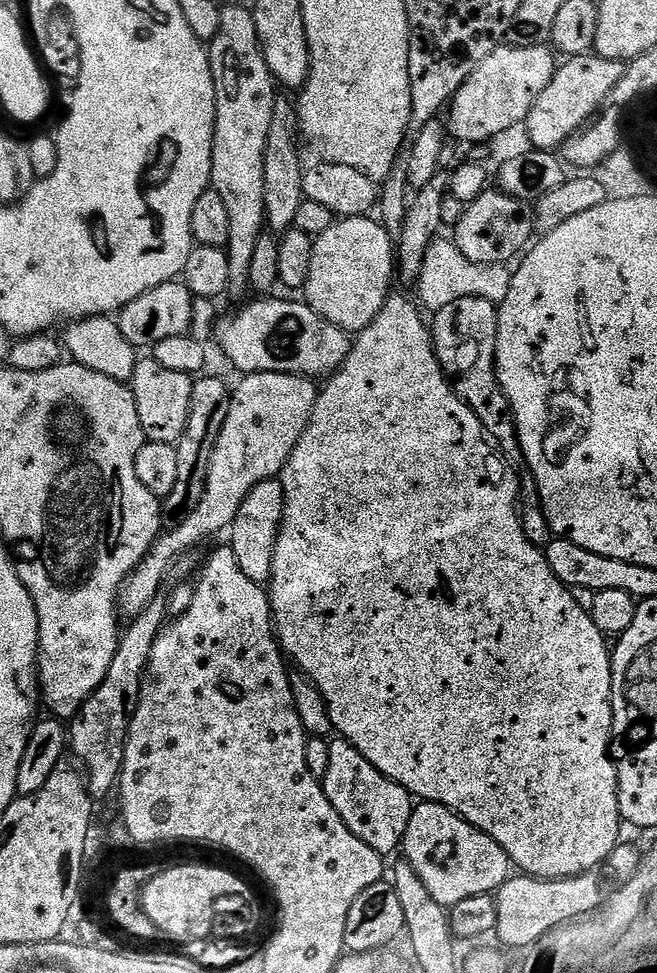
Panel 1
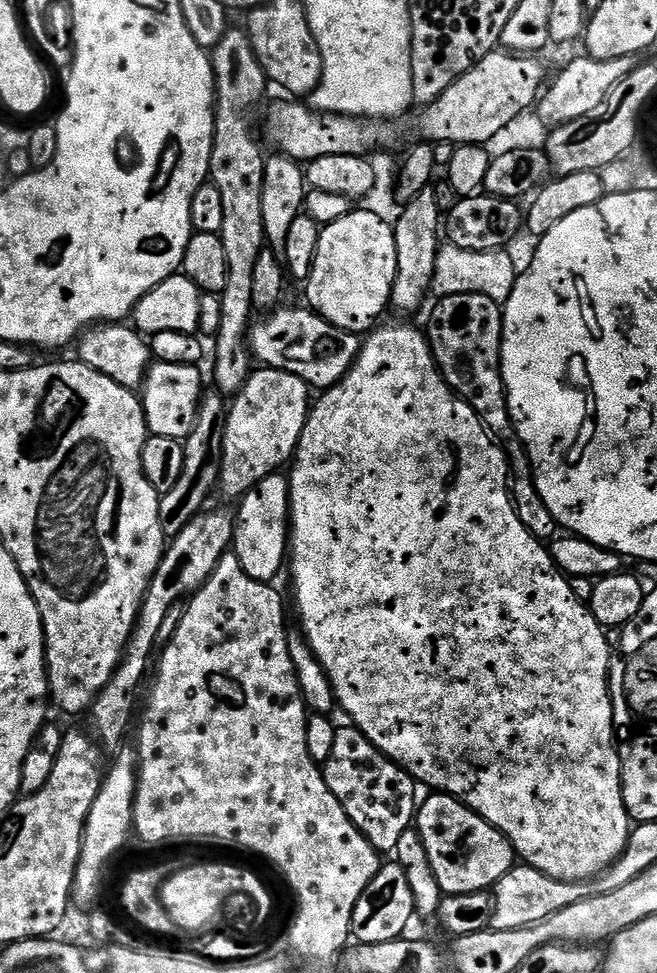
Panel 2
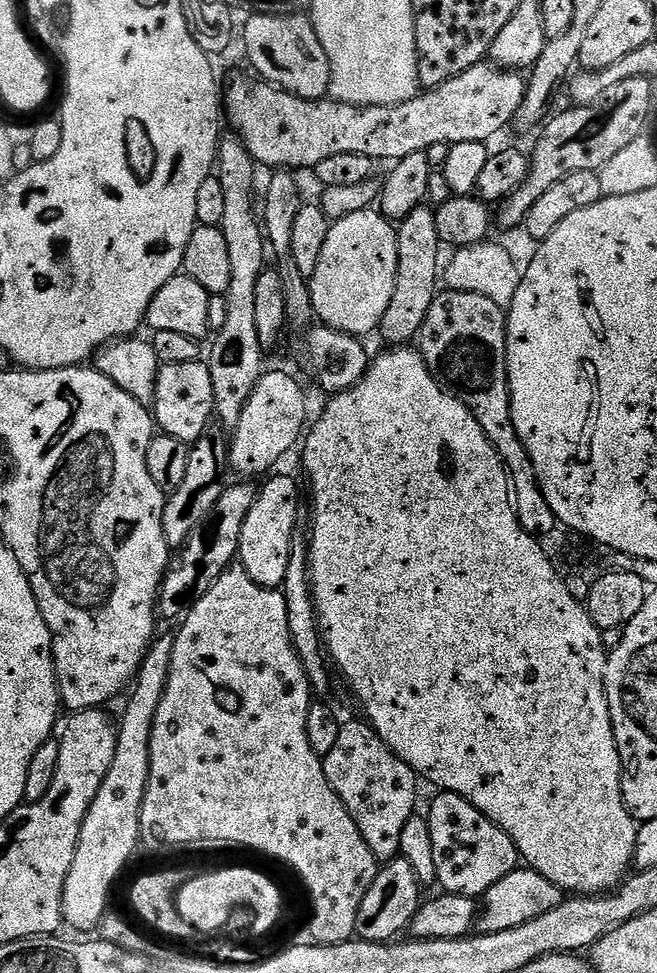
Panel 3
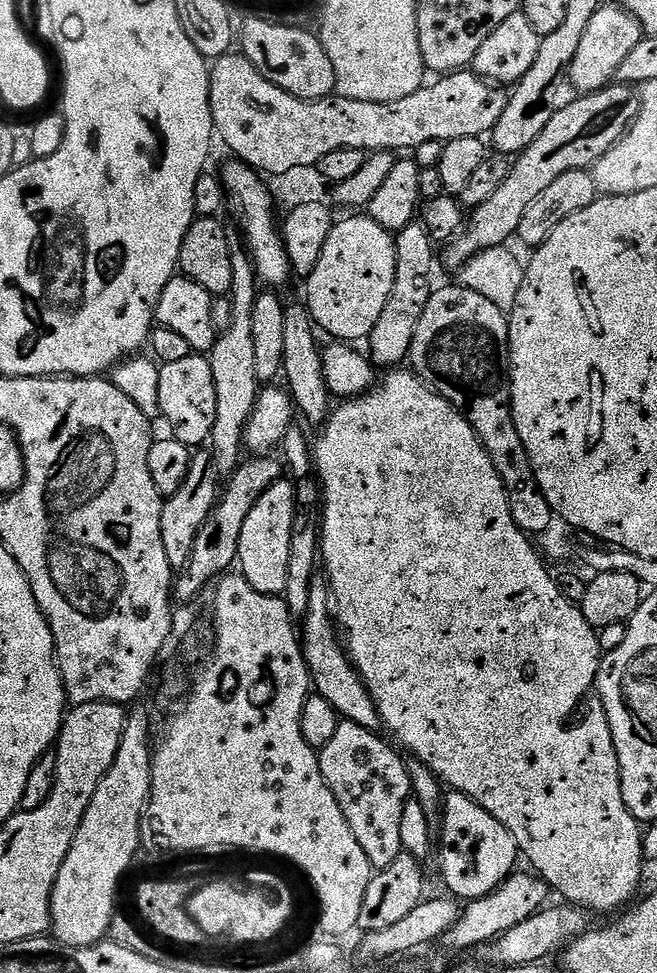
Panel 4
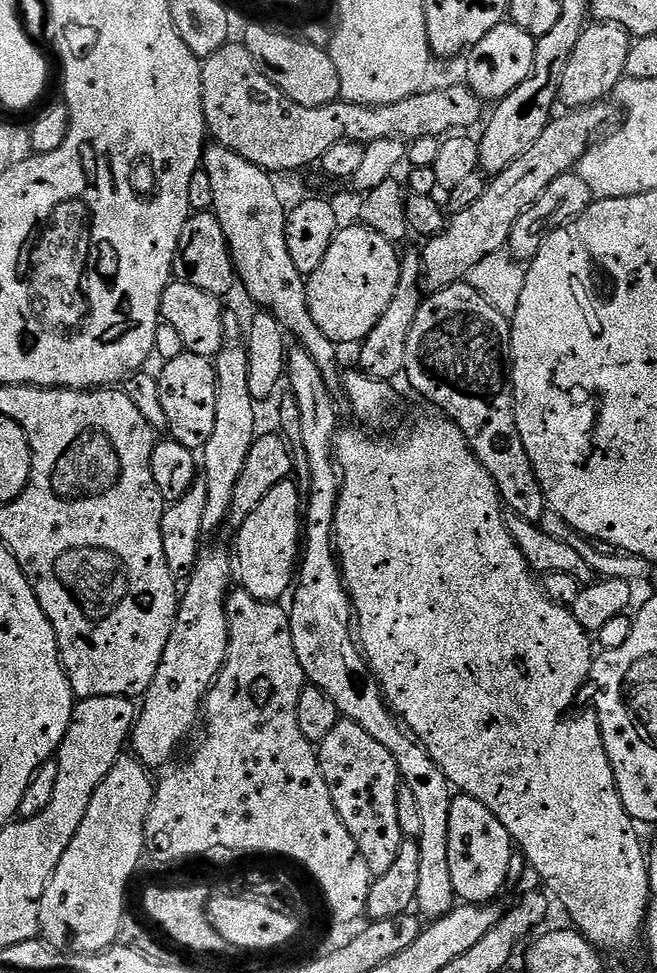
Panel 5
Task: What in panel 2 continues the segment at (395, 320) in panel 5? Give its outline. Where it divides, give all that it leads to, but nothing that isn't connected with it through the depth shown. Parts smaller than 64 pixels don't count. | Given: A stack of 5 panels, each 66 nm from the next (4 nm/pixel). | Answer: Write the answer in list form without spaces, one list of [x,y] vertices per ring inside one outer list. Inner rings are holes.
[[[428,185],[400,211],[400,216],[393,223],[398,270],[395,272],[389,303],[394,312],[396,310],[400,314],[412,314],[421,308],[426,296],[431,293],[440,249],[438,230],[440,228],[441,231],[442,228],[442,214],[437,208],[435,187]]]

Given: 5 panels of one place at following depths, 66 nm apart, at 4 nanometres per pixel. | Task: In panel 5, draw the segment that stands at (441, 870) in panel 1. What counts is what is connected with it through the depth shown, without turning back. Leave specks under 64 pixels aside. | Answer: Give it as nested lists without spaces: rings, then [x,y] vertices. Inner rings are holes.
[[[463,794],[457,795],[450,806],[450,878],[457,897],[466,904],[487,904],[504,888],[512,868],[514,841],[482,802]]]

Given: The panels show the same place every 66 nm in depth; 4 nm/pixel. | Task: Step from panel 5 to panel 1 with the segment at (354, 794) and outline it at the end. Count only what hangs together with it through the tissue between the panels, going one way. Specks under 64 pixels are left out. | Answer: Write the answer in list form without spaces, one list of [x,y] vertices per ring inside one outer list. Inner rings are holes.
[[[336,738],[329,743],[328,769],[322,783],[326,798],[338,810],[342,822],[366,846],[385,858],[401,847],[404,830],[412,816],[414,797],[398,782],[379,772],[349,740]]]

